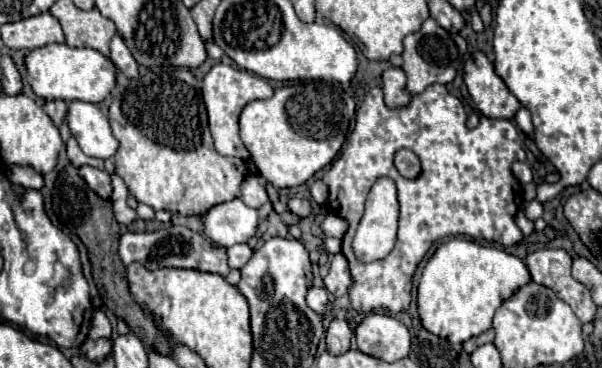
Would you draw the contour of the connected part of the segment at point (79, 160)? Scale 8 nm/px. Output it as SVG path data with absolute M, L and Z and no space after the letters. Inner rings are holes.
M70 138L70 140L66 142L66 154L68 154L68 160L70 160L76 168L80 168L80 166L84 166L84 164L94 166L94 168L102 168L102 166L104 166L102 160L92 158L92 156L86 156L86 154L80 150L80 146L78 146L78 142L76 142L74 138Z

